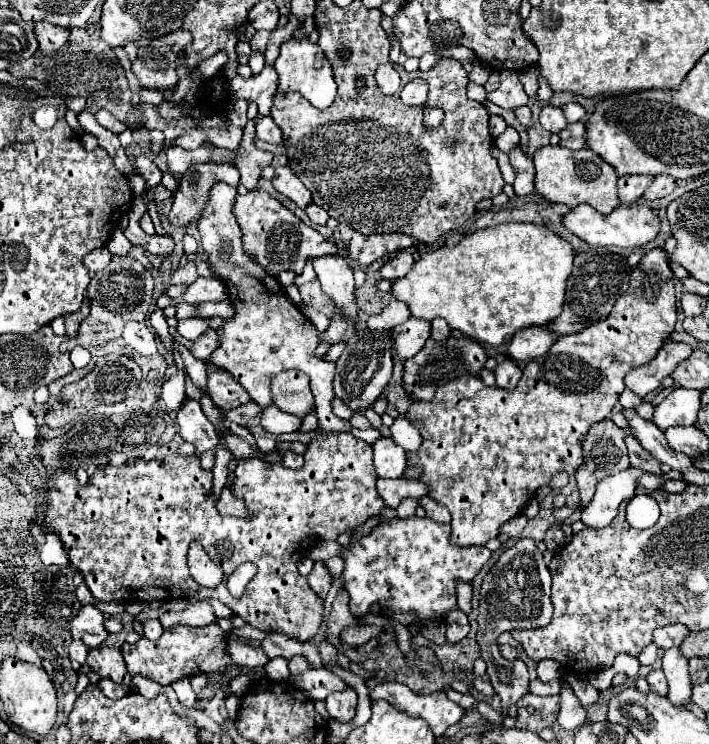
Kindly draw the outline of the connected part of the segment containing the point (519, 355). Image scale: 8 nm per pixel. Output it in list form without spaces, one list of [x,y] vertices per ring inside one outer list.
[[[525,327],[513,335],[513,341],[507,347],[507,357],[513,361],[531,361],[545,355],[551,345],[557,341],[557,333],[545,327]]]

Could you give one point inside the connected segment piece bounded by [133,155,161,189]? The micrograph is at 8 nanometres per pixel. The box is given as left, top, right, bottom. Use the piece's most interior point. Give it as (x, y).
(145, 166)

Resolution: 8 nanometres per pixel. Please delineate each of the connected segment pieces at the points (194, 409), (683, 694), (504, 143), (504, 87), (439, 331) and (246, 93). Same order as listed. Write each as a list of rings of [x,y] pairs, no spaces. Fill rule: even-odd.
[[[185,399],[183,407],[177,413],[177,425],[183,441],[195,445],[195,455],[199,457],[203,451],[211,451],[219,437],[215,427],[207,421],[207,417],[201,411],[199,401]]]
[[[677,647],[667,649],[663,655],[663,673],[669,683],[667,699],[681,709],[687,709],[691,703],[691,679],[687,671],[687,659],[681,655]]]
[[[507,127],[505,129],[505,133],[495,141],[495,145],[503,151],[503,153],[507,153],[511,147],[515,147],[515,143],[519,143],[519,131],[515,129],[515,127]]]
[[[503,71],[499,91],[487,93],[487,101],[495,103],[499,107],[505,107],[505,109],[515,109],[519,105],[527,105],[527,99],[529,97],[523,91],[523,85],[515,71]]]
[[[433,319],[433,321],[431,321],[431,339],[435,339],[435,341],[445,341],[445,339],[449,337],[449,333],[451,333],[451,329],[449,329],[449,325],[445,323],[445,319]]]
[[[265,65],[257,77],[233,79],[230,83],[229,95],[241,99],[251,99],[259,105],[259,115],[271,115],[275,85],[277,85],[277,73],[273,67]]]

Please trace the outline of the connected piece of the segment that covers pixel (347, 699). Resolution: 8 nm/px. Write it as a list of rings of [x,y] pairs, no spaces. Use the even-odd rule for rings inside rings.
[[[345,687],[343,691],[337,691],[327,697],[329,715],[341,723],[347,723],[355,717],[355,707],[357,707],[357,691],[353,687]]]

